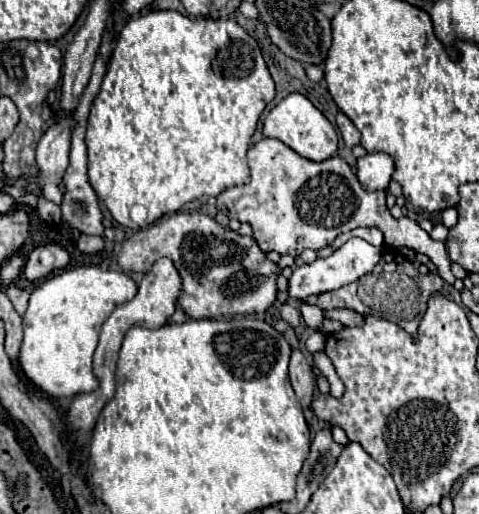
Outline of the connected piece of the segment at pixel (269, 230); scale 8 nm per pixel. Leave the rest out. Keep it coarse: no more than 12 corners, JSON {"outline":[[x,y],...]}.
{"outline":[[277,138],[249,148],[249,184],[217,210],[261,250],[295,258],[375,226],[455,282],[445,244],[393,218],[343,158],[313,162]]}

